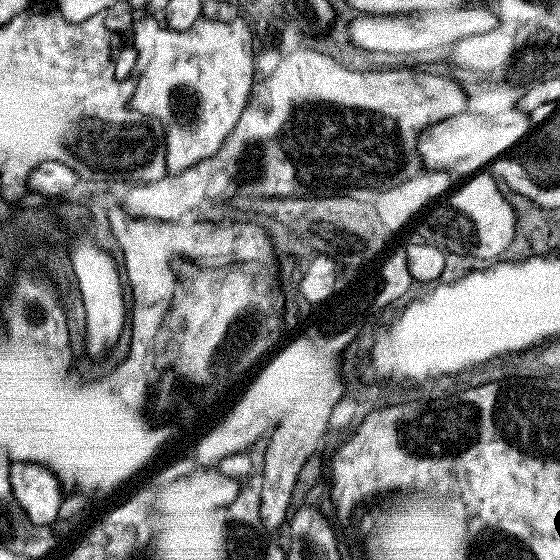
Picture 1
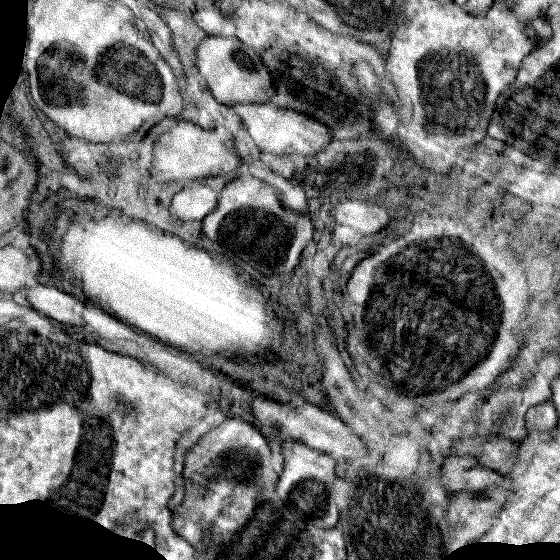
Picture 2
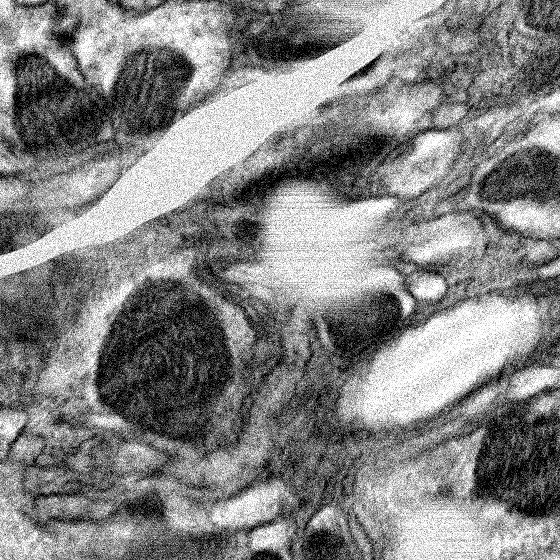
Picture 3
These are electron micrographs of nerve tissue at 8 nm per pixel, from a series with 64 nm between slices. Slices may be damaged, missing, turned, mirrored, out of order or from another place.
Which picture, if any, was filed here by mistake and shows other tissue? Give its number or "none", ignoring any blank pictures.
none

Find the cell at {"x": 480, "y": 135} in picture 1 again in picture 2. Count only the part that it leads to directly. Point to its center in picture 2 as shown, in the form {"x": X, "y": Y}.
{"x": 234, "y": 75}

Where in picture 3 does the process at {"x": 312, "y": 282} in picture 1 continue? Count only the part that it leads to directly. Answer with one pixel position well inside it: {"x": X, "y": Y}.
{"x": 243, "y": 273}

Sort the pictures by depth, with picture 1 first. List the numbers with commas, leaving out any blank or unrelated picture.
1, 3, 2

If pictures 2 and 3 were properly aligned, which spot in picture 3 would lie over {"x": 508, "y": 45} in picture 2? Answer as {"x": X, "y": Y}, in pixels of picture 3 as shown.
{"x": 93, "y": 47}

